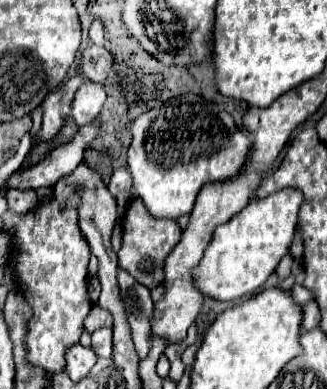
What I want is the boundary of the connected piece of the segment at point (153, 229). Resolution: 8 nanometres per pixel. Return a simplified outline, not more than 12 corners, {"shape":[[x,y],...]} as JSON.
{"shape":[[124,213],[120,265],[142,285],[164,283],[164,261],[182,229],[148,213]]}

